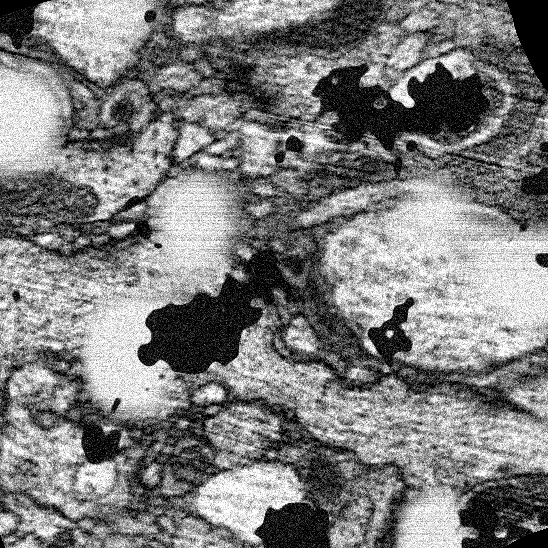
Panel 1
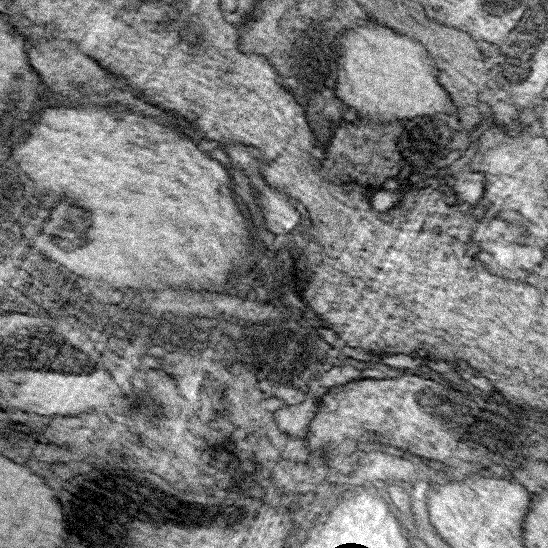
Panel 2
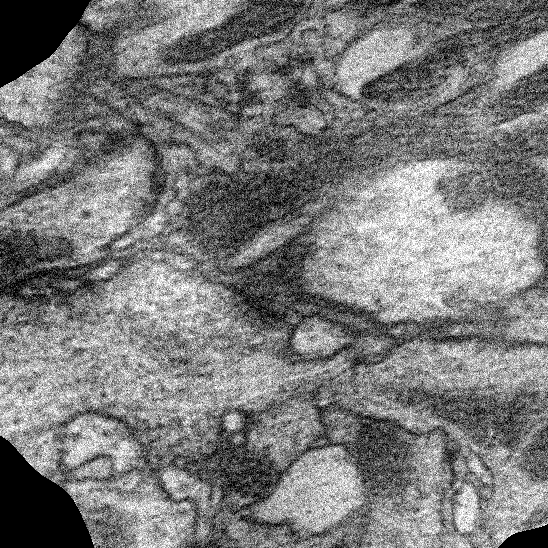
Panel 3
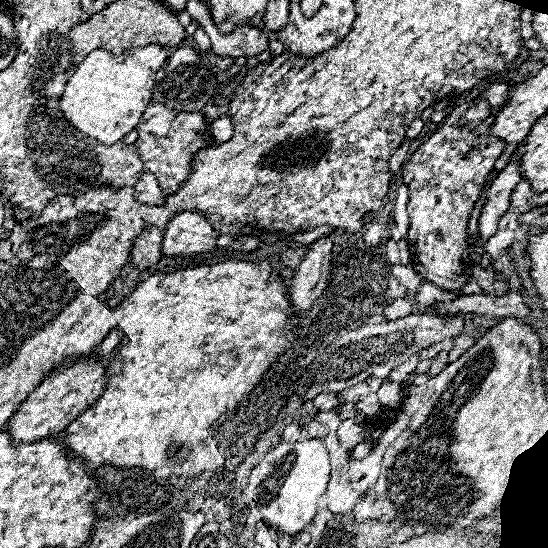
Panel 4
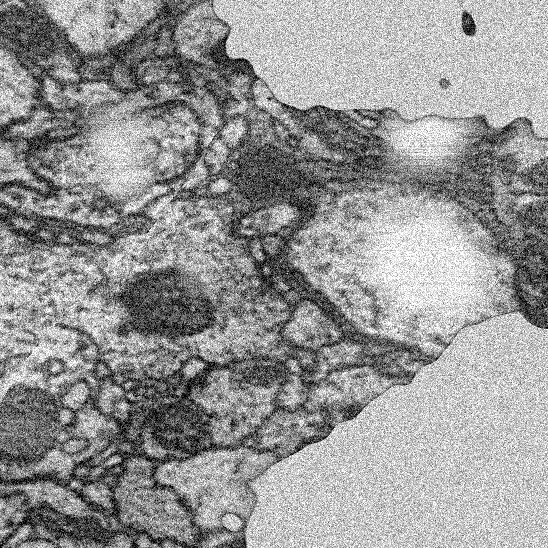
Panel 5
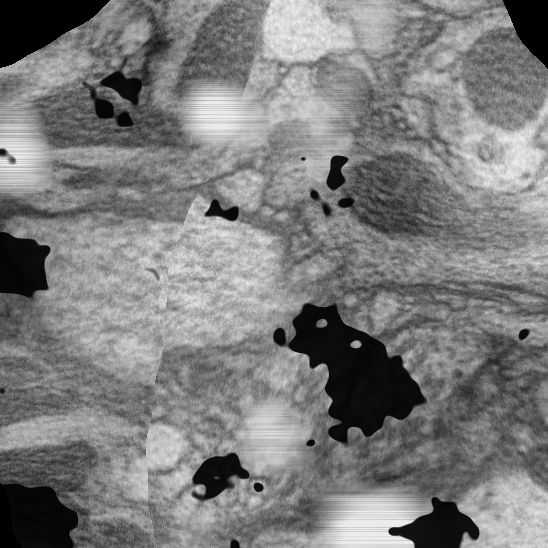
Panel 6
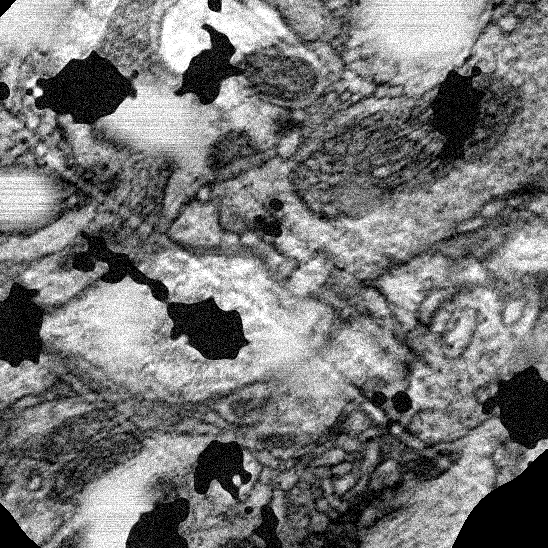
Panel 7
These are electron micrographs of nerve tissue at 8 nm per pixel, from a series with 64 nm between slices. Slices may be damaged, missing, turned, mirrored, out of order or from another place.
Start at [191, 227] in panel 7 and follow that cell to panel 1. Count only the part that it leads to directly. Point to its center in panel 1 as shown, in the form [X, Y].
[299, 336]

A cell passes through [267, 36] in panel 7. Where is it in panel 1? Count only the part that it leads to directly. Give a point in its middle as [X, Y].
[261, 502]

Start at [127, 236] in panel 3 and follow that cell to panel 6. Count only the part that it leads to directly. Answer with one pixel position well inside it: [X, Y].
[436, 311]

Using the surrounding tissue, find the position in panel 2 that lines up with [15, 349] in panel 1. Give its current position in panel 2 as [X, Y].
[524, 288]

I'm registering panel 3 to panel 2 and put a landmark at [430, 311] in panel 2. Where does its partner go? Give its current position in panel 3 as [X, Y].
[113, 338]

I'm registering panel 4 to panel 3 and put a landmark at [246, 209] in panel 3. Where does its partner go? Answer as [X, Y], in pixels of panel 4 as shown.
[346, 291]

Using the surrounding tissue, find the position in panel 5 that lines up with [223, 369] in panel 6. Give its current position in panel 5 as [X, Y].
[357, 154]

